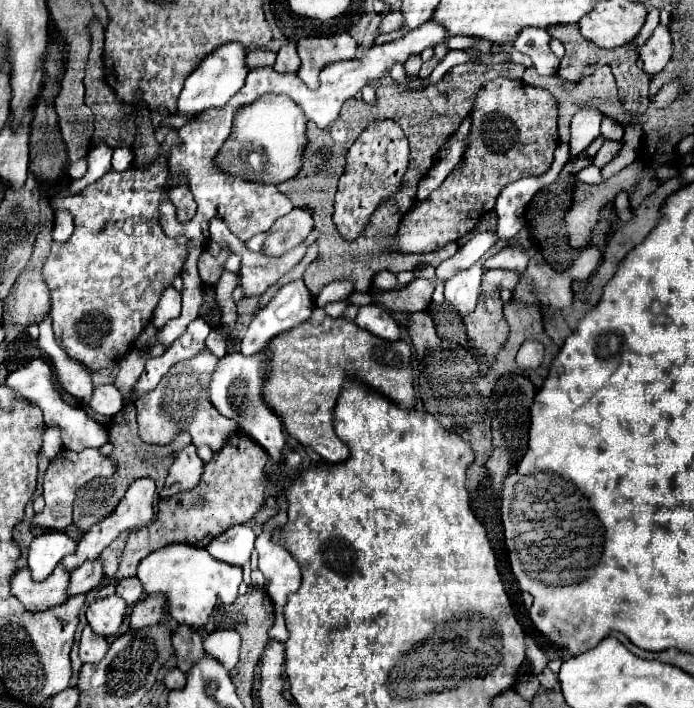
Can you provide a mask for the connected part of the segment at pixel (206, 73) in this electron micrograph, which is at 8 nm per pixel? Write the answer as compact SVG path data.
M225 44L221 48L217 48L215 52L211 52L199 66L197 70L187 78L187 84L177 100L175 110L171 112L173 116L187 116L193 118L201 112L205 112L207 108L223 108L243 86L245 76L249 72L247 64L245 64L245 54L247 50L241 44Z

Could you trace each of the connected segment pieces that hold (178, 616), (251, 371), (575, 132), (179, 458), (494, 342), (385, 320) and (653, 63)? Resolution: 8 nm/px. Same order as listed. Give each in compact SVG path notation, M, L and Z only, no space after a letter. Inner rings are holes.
M169 544L141 560L141 564L137 566L137 578L141 580L145 594L165 596L167 610L173 620L191 628L201 628L219 606L229 606L235 602L243 574L237 566L217 562L205 548L193 548L189 544Z
M239 352L227 354L217 362L217 368L211 376L211 382L207 386L209 390L209 402L227 418L235 420L239 428L243 428L253 440L257 440L271 458L281 458L281 452L285 448L285 436L281 430L279 418L261 402L261 380L265 370L265 354L253 354L243 356Z
M581 108L571 120L571 156L581 154L599 136L603 114L597 108Z
M193 444L185 446L175 454L175 462L169 468L169 476L159 496L169 498L181 490L191 490L193 486L197 486L197 480L201 478L201 470L203 470L203 460L197 456L195 446Z
M481 296L473 314L467 314L463 318L463 324L467 328L467 336L471 346L475 348L475 354L481 354L483 362L491 366L495 362L495 354L505 344L509 334L509 326L503 316L501 296Z
M361 306L355 316L355 324L383 340L399 340L399 326L383 306Z
M659 24L653 34L649 36L649 40L641 46L639 56L643 60L643 70L653 76L659 70L665 68L665 64L671 58L671 34L667 30L667 26Z

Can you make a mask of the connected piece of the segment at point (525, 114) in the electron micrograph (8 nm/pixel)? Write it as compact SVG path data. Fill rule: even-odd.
M495 78L479 88L469 118L471 132L467 136L467 150L459 162L461 166L427 200L417 200L411 212L401 218L397 232L389 238L391 250L421 254L457 242L465 232L475 228L481 214L495 206L495 198L503 186L529 176L539 178L551 168L559 134L557 102L549 90L529 86L523 80Z

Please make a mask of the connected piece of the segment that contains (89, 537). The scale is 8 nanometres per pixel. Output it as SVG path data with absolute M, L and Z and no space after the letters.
M151 478L135 480L135 482L127 488L125 496L123 496L121 502L117 504L117 508L113 510L113 514L109 514L107 518L103 518L101 522L97 522L91 530L87 530L87 532L83 534L83 538L79 540L77 550L75 550L73 554L65 556L65 558L61 560L61 564L71 572L71 570L79 568L83 562L95 560L95 558L103 552L103 548L107 548L121 532L133 530L133 528L137 528L137 526L139 526L139 528L141 528L141 526L147 526L147 524L153 520L153 498L155 498L155 482L153 482Z

